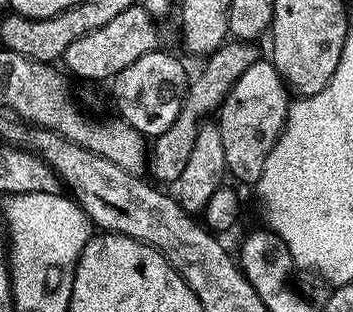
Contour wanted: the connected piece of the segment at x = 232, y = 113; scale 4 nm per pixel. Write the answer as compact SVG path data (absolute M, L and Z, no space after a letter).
M259 58L238 78L216 116L220 130L220 142L224 142L224 162L227 173L238 180L256 182L264 170L264 162L274 145L276 136L266 132L270 123L283 123L288 107L288 89L282 83L282 76L269 59Z

